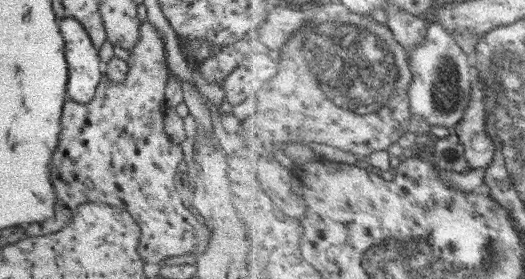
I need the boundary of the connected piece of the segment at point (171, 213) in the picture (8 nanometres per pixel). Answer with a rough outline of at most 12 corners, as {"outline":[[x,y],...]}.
{"outline":[[142,22],[123,82],[64,102],[51,160],[63,208],[125,209],[141,258],[199,255],[208,226],[176,185],[170,69]]}

